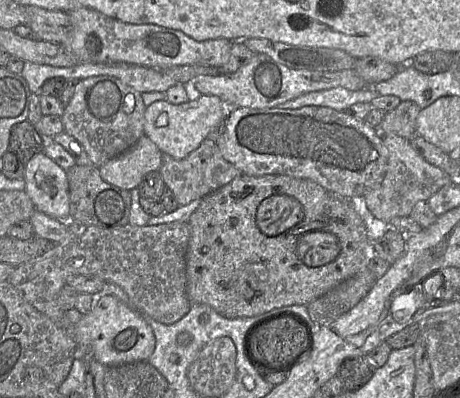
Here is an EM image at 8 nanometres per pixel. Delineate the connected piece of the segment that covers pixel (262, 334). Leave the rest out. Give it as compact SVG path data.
M281 318L261 326L252 336L254 359L277 372L290 367L307 346L306 330L290 318Z

